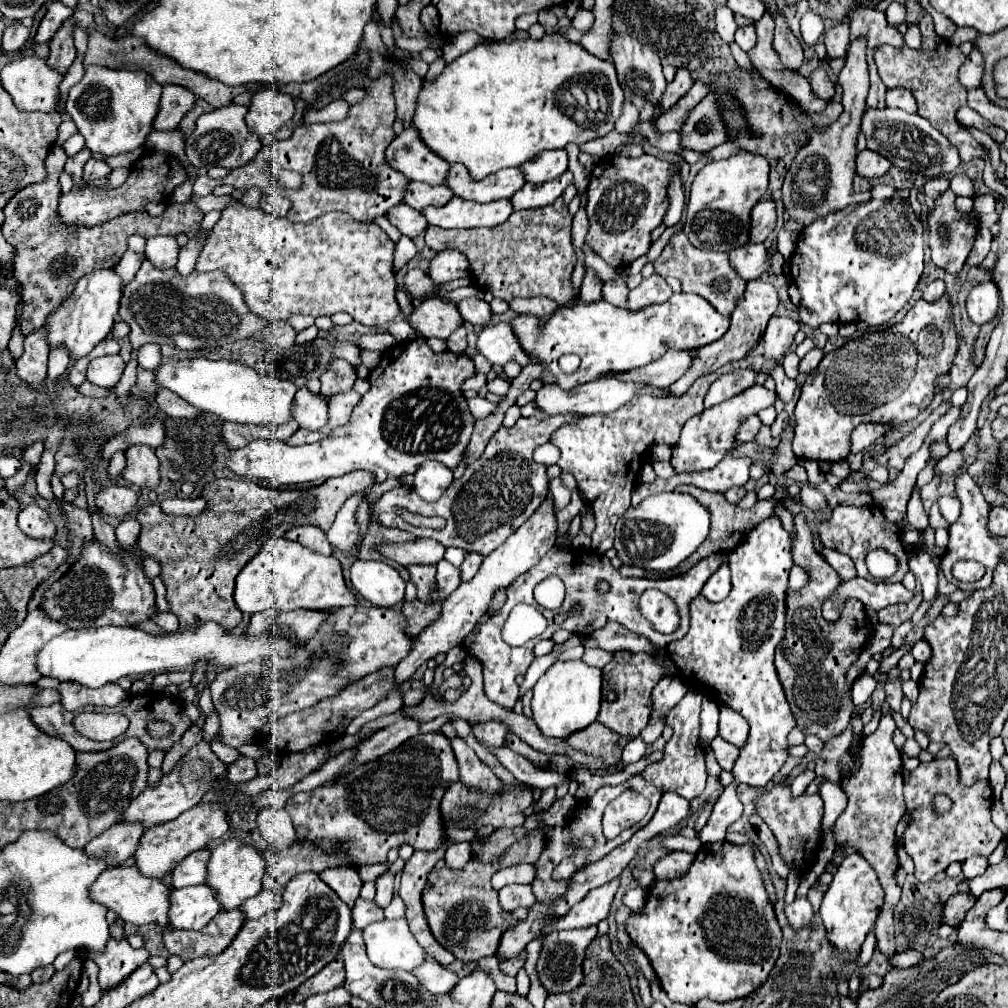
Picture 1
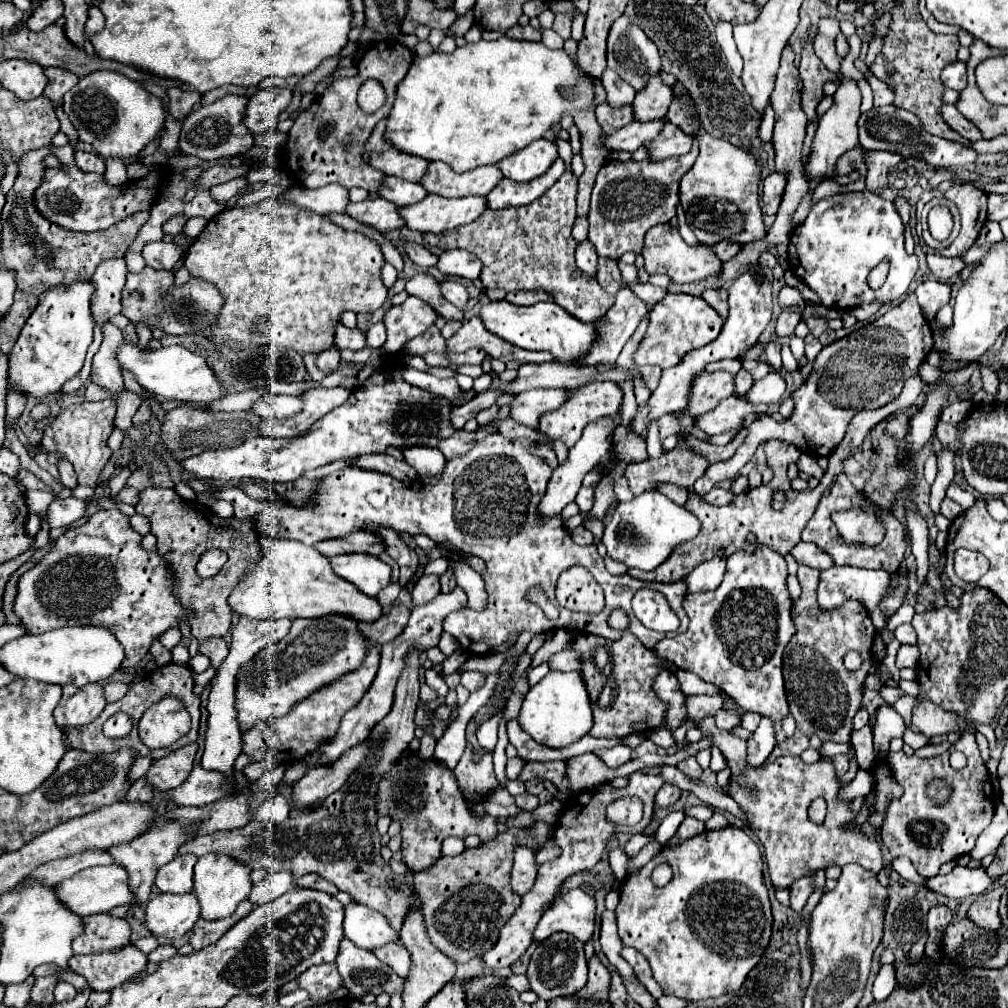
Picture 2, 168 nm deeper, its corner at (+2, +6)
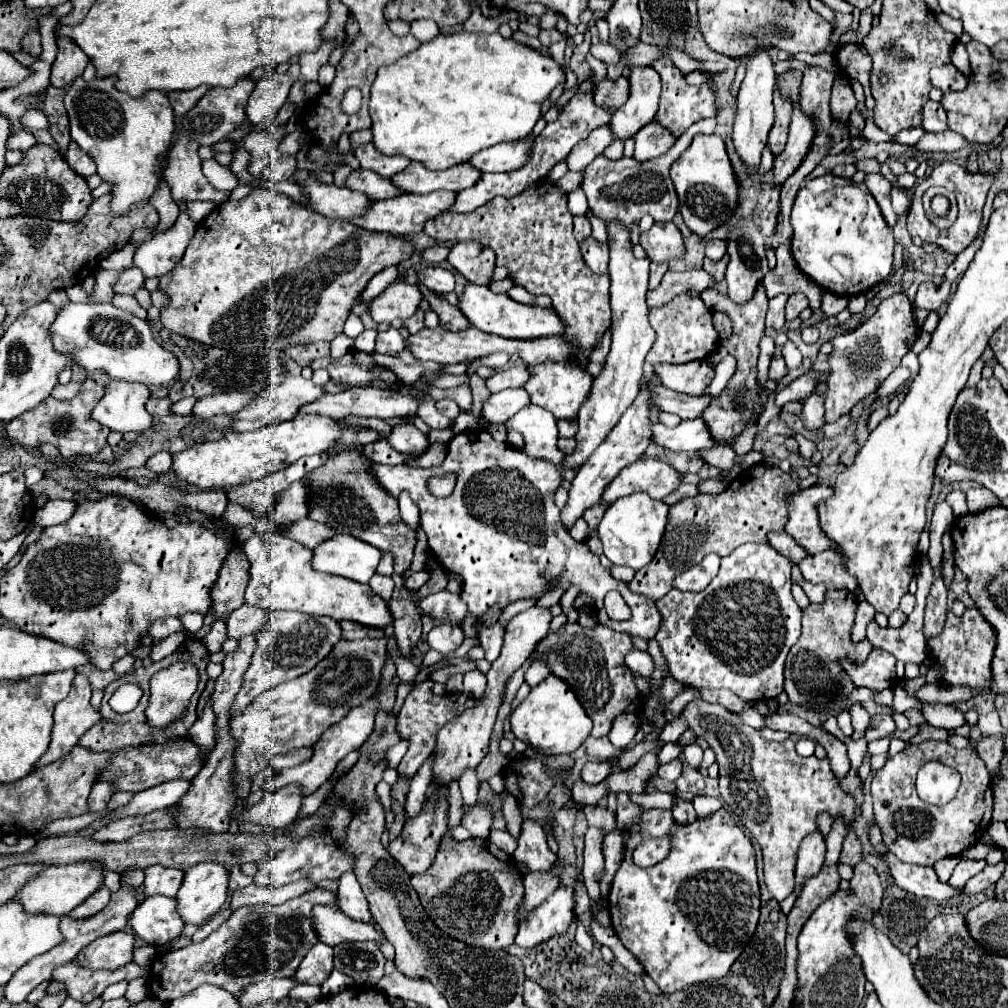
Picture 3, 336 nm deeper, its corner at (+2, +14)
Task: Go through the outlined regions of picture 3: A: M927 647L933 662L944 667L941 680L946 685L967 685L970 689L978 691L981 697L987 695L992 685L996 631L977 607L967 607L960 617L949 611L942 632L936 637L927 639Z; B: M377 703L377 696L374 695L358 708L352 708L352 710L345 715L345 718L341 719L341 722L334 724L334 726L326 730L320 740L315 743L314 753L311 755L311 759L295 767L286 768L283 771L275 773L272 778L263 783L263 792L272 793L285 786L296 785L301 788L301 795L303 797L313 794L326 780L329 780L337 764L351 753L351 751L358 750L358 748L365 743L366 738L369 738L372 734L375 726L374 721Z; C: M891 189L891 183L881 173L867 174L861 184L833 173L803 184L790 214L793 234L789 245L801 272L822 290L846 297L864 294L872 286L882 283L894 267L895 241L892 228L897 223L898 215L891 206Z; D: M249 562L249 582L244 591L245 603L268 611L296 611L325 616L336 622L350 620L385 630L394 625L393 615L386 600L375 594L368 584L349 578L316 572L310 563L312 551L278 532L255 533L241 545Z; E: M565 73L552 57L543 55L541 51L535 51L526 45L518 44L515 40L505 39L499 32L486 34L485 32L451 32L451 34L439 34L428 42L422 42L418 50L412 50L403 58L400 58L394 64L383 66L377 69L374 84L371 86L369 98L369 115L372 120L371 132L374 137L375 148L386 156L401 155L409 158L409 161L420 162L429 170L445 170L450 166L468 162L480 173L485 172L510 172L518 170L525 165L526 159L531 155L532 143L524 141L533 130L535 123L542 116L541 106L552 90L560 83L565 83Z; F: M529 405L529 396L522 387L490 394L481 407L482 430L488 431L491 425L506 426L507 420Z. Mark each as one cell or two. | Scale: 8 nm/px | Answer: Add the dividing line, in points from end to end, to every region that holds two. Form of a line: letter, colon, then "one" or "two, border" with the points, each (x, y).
A: one
B: one
C: two, border (864, 182), (865, 187), (879, 207), (884, 221), (891, 229)
D: one
E: two, border (522, 140), (500, 141), (489, 147), (484, 147), (477, 151), (468, 161)
F: one

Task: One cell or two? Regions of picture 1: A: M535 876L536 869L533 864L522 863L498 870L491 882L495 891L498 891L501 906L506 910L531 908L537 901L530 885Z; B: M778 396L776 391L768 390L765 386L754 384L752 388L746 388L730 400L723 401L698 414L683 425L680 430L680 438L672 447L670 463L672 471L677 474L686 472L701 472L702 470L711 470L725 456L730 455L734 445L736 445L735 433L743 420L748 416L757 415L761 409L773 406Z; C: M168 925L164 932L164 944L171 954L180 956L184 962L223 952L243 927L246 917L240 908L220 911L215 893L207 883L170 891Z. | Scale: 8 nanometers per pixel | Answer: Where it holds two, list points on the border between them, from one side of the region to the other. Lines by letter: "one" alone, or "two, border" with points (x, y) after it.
A: two, border (529, 885), (509, 883), (497, 890)
B: one
C: two, border (219, 910), (199, 929), (180, 930), (172, 926), (167, 927)

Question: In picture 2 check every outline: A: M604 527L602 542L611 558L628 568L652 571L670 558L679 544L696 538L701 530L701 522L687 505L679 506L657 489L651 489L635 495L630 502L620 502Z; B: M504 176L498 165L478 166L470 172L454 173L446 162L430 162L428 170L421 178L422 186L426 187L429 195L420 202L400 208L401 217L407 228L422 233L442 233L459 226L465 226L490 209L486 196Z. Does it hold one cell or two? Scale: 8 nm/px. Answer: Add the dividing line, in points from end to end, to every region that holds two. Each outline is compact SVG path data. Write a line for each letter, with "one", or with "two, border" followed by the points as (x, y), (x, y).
A: one
B: two, border (429, 193), (437, 193), (445, 197), (461, 197), (465, 195), (485, 197)

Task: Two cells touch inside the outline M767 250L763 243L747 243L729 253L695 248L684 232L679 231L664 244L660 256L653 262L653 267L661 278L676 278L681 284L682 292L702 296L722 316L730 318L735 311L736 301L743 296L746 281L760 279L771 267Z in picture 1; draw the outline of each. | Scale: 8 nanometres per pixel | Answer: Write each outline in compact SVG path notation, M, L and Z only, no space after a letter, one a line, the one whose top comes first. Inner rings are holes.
M682 231L670 236L660 256L653 262L653 267L658 276L664 279L676 278L681 284L682 292L702 296L712 308L716 308L716 311L726 318L730 318L735 311L736 301L743 296L746 287L746 281L732 268L728 253L695 248Z
M747 243L729 251L728 259L743 280L756 280L771 267L767 250L763 243Z

